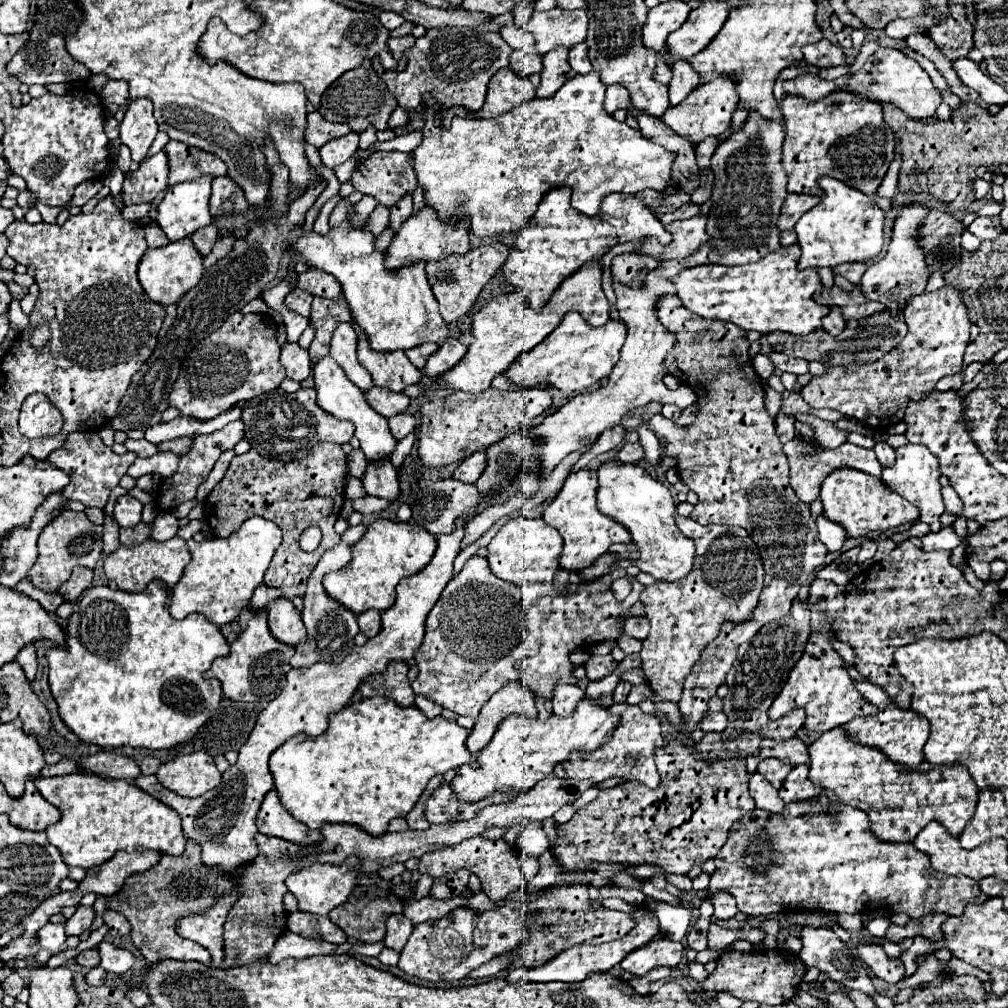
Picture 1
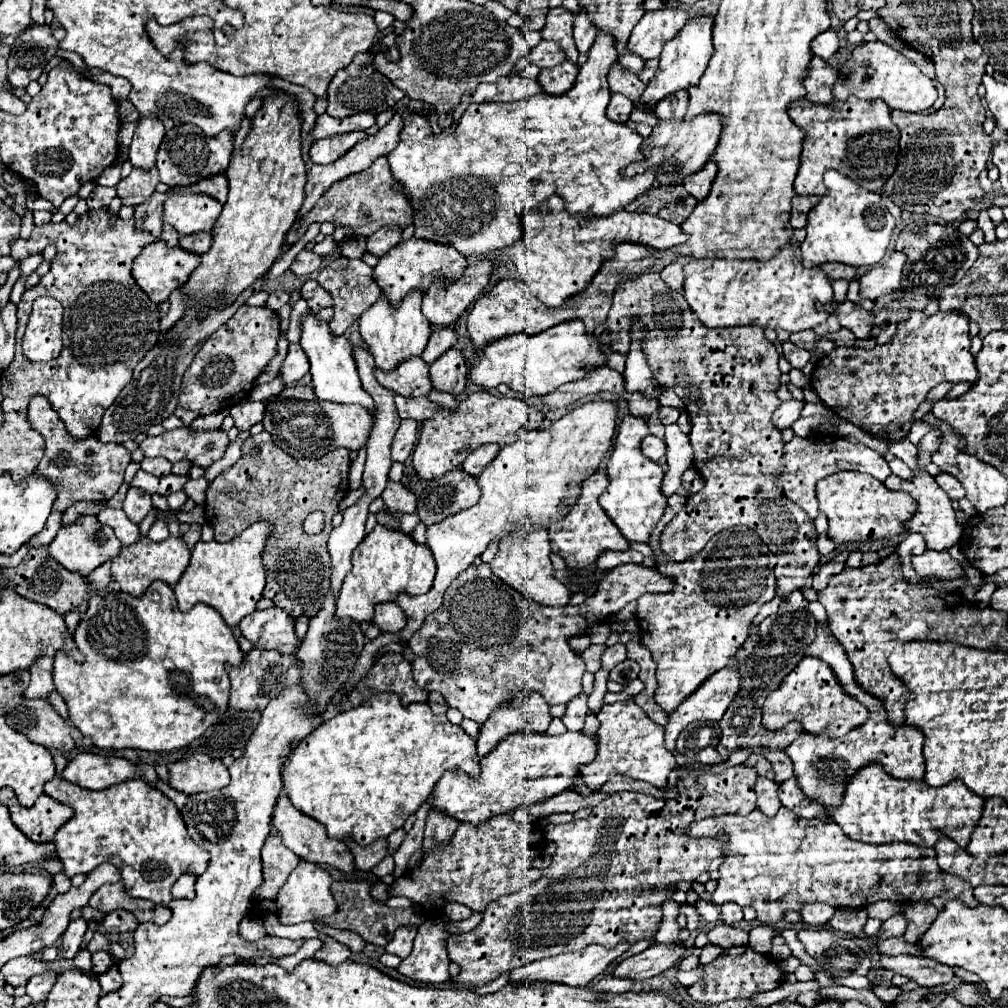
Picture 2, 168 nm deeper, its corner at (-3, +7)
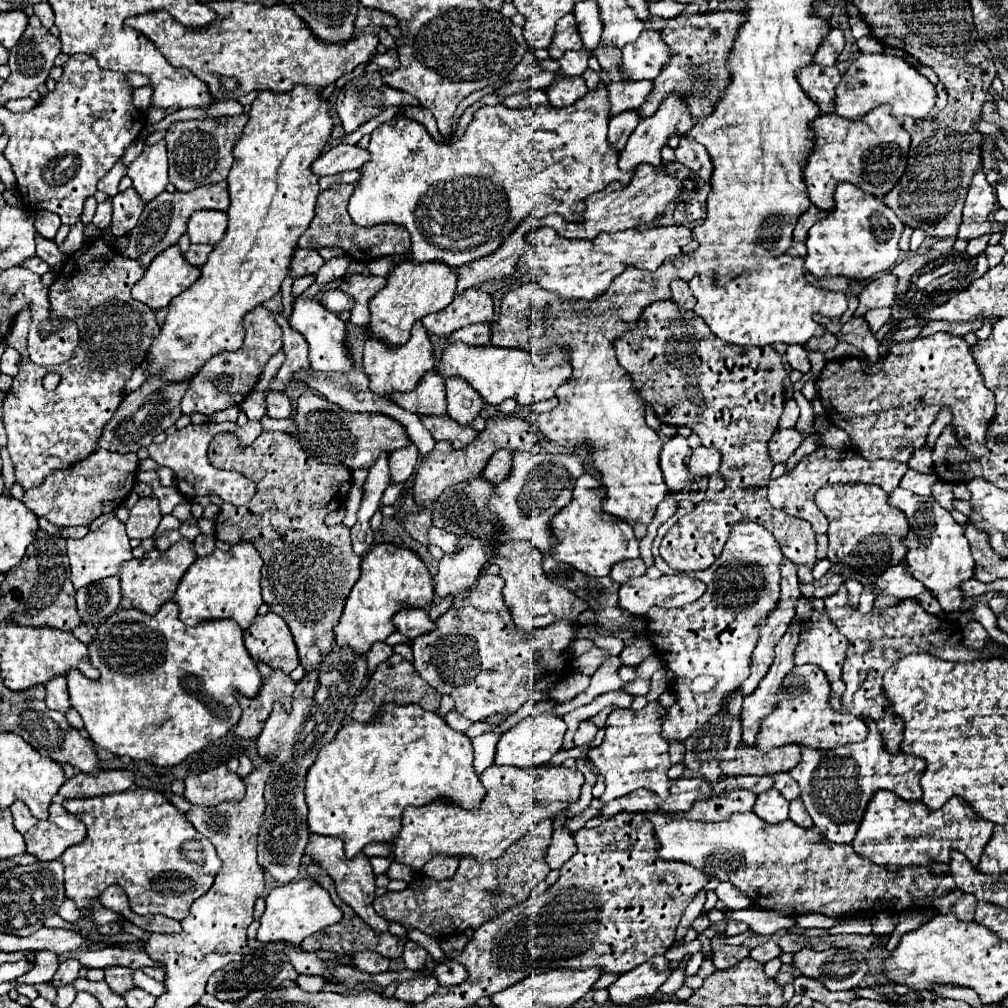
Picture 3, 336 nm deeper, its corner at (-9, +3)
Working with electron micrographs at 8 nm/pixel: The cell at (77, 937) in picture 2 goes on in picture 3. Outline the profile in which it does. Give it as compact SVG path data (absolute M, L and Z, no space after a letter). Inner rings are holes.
M69 958L69 960L61 962L59 968L57 968L57 972L55 972L55 976L53 976L53 980L51 980L51 984L53 984L53 986L71 984L71 982L77 978L79 968L81 968L81 964L79 964L77 958Z

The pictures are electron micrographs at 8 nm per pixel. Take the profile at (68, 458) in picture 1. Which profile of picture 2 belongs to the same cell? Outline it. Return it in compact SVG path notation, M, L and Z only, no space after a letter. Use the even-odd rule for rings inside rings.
M33 396L27 416L29 416L31 426L35 430L39 430L47 442L45 456L41 458L35 474L55 482L57 498L53 502L53 510L65 512L71 504L81 502L81 500L107 502L109 498L113 498L113 494L123 484L125 468L131 462L131 452L123 444L103 444L95 436L91 436L87 440L73 440L67 434L59 416L41 396L37 396L37 398Z

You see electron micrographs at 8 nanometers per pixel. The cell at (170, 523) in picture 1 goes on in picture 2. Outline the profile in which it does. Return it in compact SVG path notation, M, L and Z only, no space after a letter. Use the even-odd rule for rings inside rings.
M155 520L155 524L151 526L147 536L151 540L165 540L165 538L169 538L169 528L167 528L167 524L163 520Z

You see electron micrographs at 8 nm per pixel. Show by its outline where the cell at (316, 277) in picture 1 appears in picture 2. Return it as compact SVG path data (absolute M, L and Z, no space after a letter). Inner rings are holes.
M307 248L301 250L291 264L291 272L297 276L309 276L309 274L317 272L319 268L321 268L321 256L317 256L315 252L311 252Z

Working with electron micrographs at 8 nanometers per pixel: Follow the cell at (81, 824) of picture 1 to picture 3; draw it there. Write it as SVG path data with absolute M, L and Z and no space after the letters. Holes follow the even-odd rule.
M135 788L127 790L123 794L109 794L109 796L93 796L93 798L73 798L63 800L63 808L83 820L87 826L87 836L81 844L75 844L67 848L61 856L65 866L65 894L77 902L77 908L87 912L89 910L89 898L97 898L107 886L119 884L127 896L133 912L137 914L163 914L175 920L183 920L189 914L189 906L193 900L203 896L219 868L221 860L201 836L193 824L189 824L181 810L177 810L161 792L149 790L149 788Z

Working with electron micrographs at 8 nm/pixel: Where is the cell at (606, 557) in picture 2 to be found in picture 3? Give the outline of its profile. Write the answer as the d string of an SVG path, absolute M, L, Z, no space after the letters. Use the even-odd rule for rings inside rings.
M633 558L633 560L621 560L617 564L613 564L611 568L611 578L617 580L617 582L625 582L629 578L635 578L635 576L643 576L647 570L645 562L641 558Z

